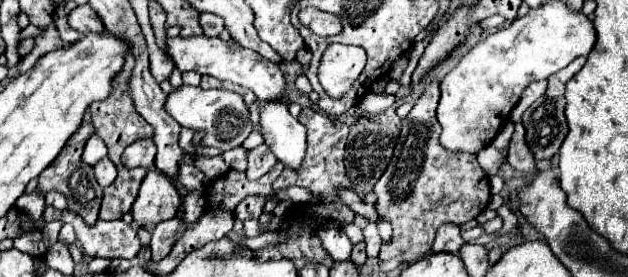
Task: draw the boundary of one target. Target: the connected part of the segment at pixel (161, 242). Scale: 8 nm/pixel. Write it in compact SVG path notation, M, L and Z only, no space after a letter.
M170 219L166 223L160 223L160 227L154 227L152 231L152 261L160 261L170 253L170 245L172 245L172 237L174 231L178 231L178 219Z

